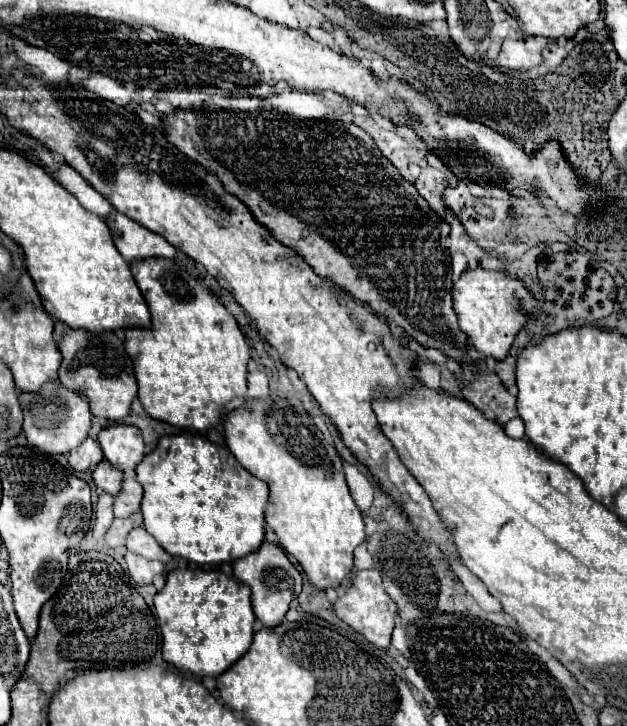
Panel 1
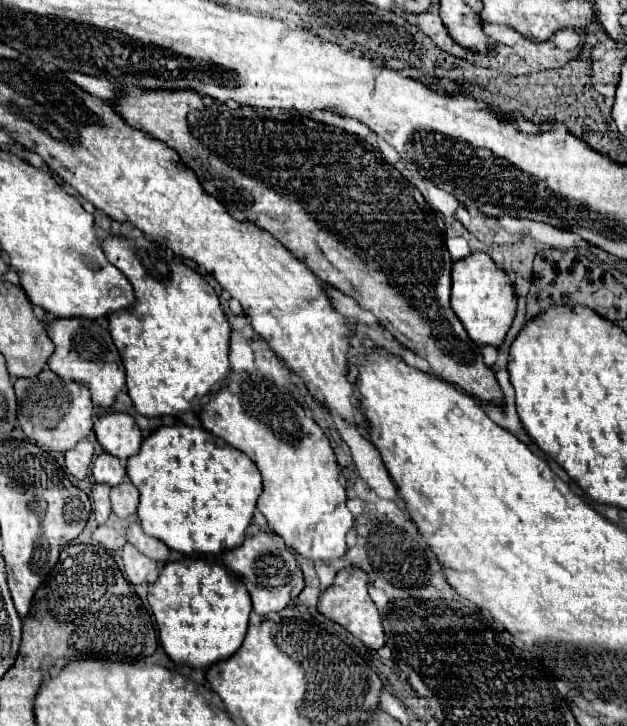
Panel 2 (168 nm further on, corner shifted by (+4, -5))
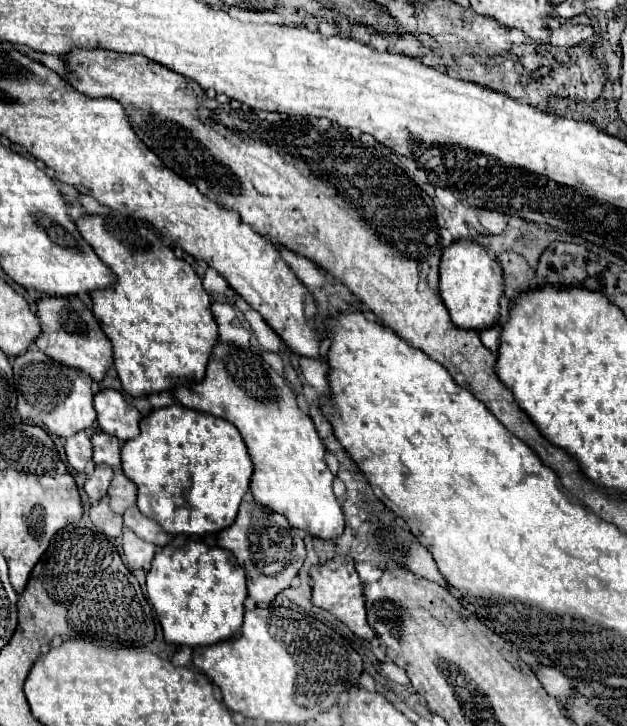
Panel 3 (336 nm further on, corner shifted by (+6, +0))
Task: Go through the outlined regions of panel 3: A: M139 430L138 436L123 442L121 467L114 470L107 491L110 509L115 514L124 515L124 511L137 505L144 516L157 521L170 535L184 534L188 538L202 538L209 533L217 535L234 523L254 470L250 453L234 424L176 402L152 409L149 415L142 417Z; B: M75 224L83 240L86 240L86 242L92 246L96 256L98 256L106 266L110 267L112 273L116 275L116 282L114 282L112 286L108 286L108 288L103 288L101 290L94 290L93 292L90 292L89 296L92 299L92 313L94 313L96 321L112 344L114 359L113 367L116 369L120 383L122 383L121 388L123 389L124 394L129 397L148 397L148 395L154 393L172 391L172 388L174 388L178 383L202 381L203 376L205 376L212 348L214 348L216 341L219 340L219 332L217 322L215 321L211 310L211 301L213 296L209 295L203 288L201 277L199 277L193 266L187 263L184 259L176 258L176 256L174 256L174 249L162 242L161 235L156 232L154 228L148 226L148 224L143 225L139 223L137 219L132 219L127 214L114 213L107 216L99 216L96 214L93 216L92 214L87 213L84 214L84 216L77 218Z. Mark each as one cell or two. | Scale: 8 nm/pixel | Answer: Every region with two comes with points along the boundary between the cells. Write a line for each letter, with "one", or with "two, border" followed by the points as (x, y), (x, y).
A: two, border (120, 470), (135, 485), (137, 504)
B: one

